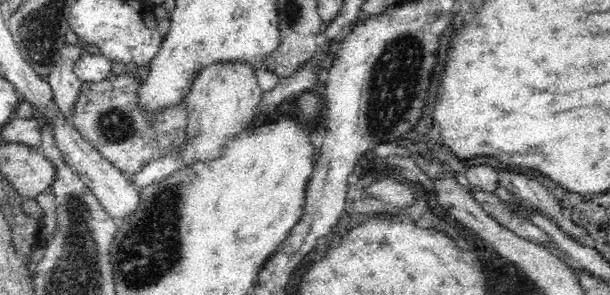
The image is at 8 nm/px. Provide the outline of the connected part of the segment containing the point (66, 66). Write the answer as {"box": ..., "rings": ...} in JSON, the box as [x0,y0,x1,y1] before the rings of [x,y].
{"box":[47,41,87,120],"rings":[[[85,41],[65,42],[58,63],[47,76],[47,80],[53,88],[53,94],[55,94],[55,102],[59,104],[59,108],[69,120],[72,117],[73,102],[77,99],[82,84],[81,80],[77,78],[74,68],[85,47],[87,47]]]}

